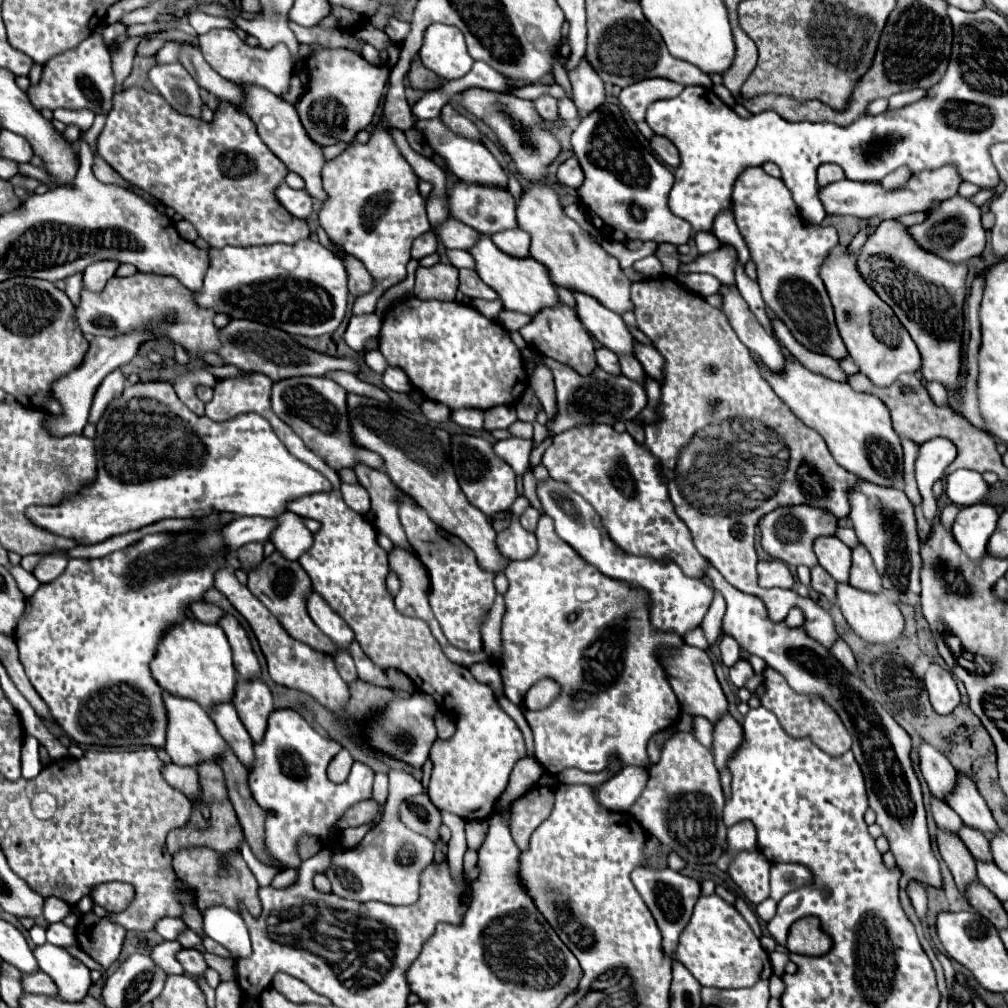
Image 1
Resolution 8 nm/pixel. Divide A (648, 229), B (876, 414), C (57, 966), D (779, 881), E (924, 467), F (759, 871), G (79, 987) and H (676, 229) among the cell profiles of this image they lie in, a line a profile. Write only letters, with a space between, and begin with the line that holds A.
A H
B
C G
D
E
F

